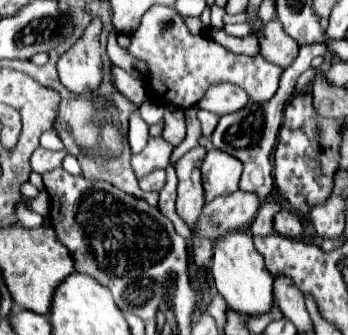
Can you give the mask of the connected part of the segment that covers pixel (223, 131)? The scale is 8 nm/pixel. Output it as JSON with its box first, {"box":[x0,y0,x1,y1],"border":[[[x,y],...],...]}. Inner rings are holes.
{"box":[212,45,326,199],"border":[[[308,45],[308,47],[300,47],[300,55],[296,57],[296,61],[284,69],[282,77],[280,77],[280,87],[276,91],[276,95],[266,101],[266,103],[248,103],[244,109],[230,113],[230,115],[222,115],[218,121],[218,127],[212,133],[212,143],[216,149],[222,149],[234,157],[238,157],[244,163],[244,173],[240,179],[240,189],[244,191],[252,191],[258,193],[262,199],[266,199],[274,187],[272,181],[272,163],[270,163],[270,155],[272,149],[276,147],[276,137],[278,137],[278,129],[282,123],[282,113],[284,113],[284,105],[286,101],[292,97],[294,87],[298,77],[310,69],[310,63],[314,57],[326,53],[324,45]]]}

